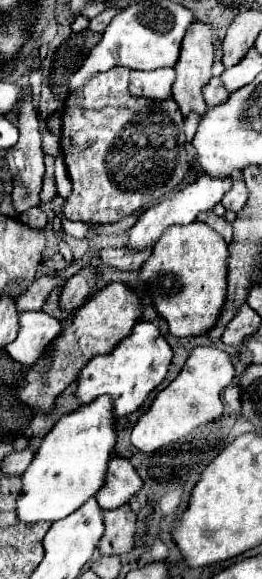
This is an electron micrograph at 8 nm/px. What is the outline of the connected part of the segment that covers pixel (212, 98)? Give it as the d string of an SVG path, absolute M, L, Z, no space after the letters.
M211 78L211 82L203 86L203 98L205 98L207 108L221 104L223 100L227 100L227 96L229 92L223 88L223 84L219 84L219 78Z

